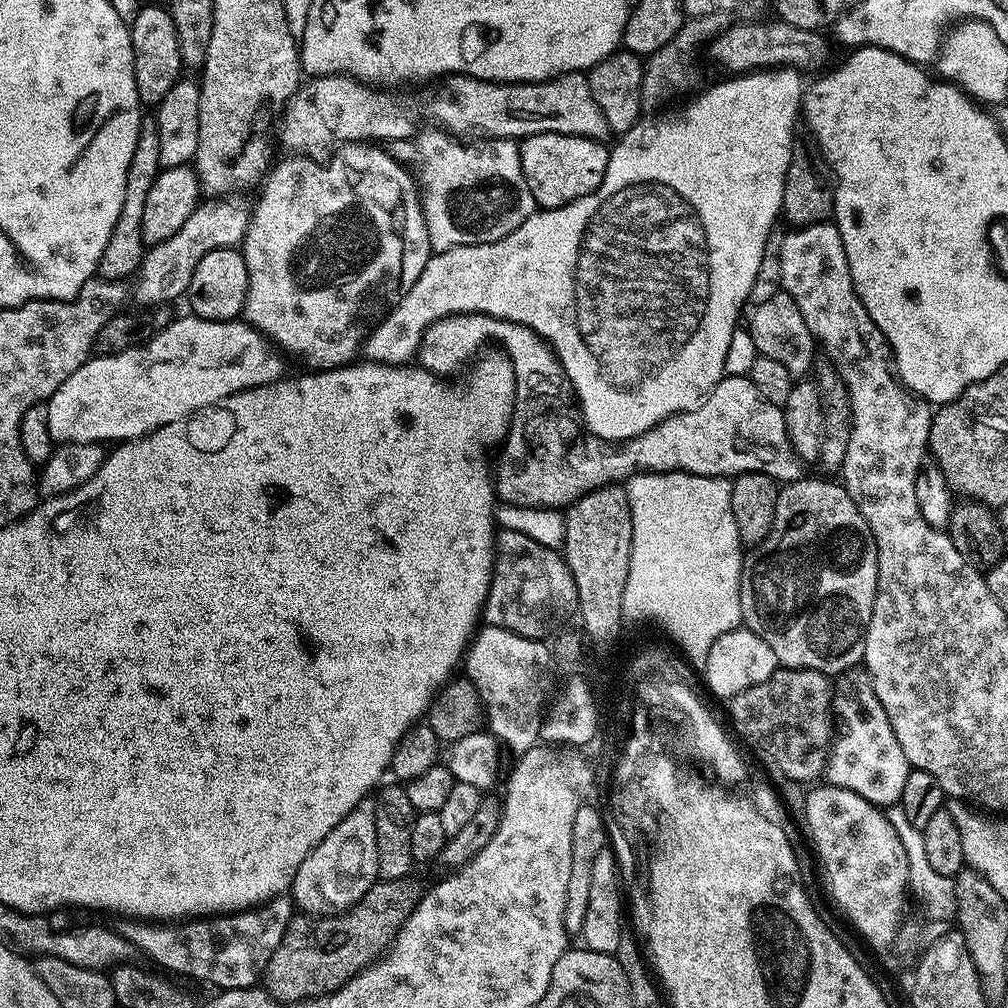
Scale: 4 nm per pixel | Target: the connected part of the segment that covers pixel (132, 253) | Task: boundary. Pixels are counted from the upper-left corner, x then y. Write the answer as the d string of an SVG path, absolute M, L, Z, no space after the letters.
M141 115L138 146L134 146L134 158L130 158L130 170L126 170L126 198L122 198L122 210L118 213L118 222L114 222L114 230L110 230L110 242L106 242L106 250L102 250L98 269L99 279L124 282L127 281L127 276L135 277L140 271L140 263L144 261L146 251L142 238L142 210L146 206L150 186L154 186L154 178L158 178L162 170L158 158L160 153L158 134L155 115Z

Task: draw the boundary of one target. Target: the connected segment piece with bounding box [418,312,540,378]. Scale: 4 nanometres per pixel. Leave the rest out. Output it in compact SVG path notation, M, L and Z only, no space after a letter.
M458 312L453 315L442 318L438 322L432 324L426 331L420 343L418 353L419 367L425 368L427 372L432 373L437 378L448 378L451 372L456 372L483 344L501 344L503 355L513 364L514 356L522 356L522 346L538 346L540 337L535 332L531 332L529 328L521 324L515 324L509 320L499 320L493 316L487 316L481 312Z

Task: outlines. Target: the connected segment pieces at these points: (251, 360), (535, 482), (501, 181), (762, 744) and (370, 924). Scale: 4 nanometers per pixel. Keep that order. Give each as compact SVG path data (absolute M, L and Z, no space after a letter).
M185 314L181 320L180 317L173 319L171 324L161 327L144 343L118 354L93 355L82 367L74 370L74 374L70 374L70 378L66 378L66 382L62 382L62 386L58 386L56 393L46 402L50 438L56 446L104 446L107 445L107 440L137 441L170 422L187 420L194 413L222 402L236 392L275 383L285 375L283 358L285 359L277 345L243 319L204 320L200 316Z
M725 376L718 386L698 406L689 412L666 418L658 426L646 430L632 440L620 443L603 440L596 436L596 444L588 446L588 454L594 454L594 460L574 460L574 462L532 462L528 452L526 456L518 454L516 440L510 439L510 444L502 444L500 465L494 470L494 492L505 504L520 506L536 506L539 508L567 509L578 498L585 496L594 488L606 484L627 481L628 477L641 470L651 472L689 472L695 476L722 476L735 478L742 472L761 472L771 476L777 482L799 480L805 475L805 461L792 444L788 433L788 423L784 417L785 411L781 405L766 402L762 394L758 394L758 386L748 376Z
M443 130L435 131L417 131L416 135L408 136L405 140L391 141L386 148L394 159L411 171L422 189L424 221L433 253L445 252L457 244L498 242L506 238L506 234L518 230L526 218L537 212L536 199L534 194L530 194L530 186L526 186L526 178L522 174L520 145L516 140L461 142Z
M780 666L777 667L773 676L766 678L766 682L760 682L758 686L752 686L750 690L744 690L742 694L731 697L731 699L727 701L728 712L732 715L732 724L736 727L737 734L748 743L749 750L752 751L766 767L773 768L776 772L781 772L788 780L812 780L808 782L816 782L825 775L828 767L828 755L832 753L832 745L834 743L834 688L832 692L832 684L833 681L824 672L806 670L805 668L785 668Z
M380 880L355 906L345 912L337 912L335 916L309 918L304 914L293 915L287 934L268 963L268 995L274 1000L306 1000L310 996L328 996L369 964L375 964L392 947L400 928L408 921L408 915L416 909L418 891L408 883L404 880Z

